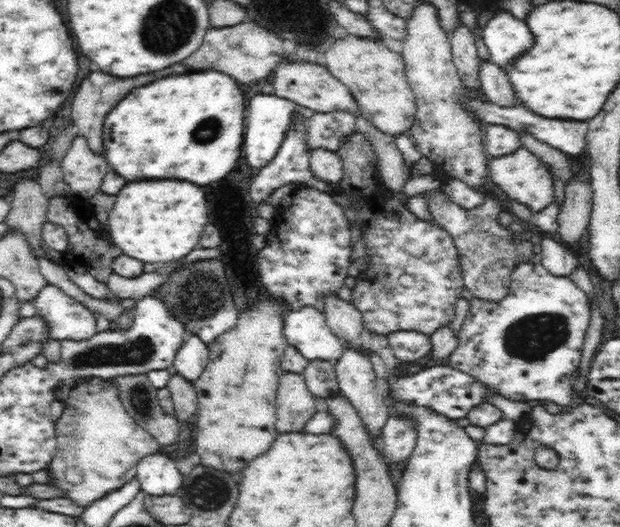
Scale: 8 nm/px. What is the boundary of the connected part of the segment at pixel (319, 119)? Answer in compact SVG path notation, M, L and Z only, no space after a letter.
M337 110L325 114L315 114L305 121L307 125L307 149L327 149L337 151L357 128L355 116L350 112Z

